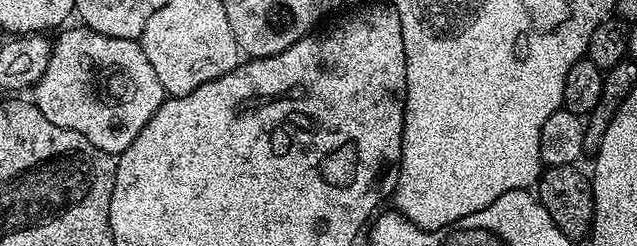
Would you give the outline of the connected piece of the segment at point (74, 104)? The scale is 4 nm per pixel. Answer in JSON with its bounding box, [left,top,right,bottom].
[41,26,163,153]

